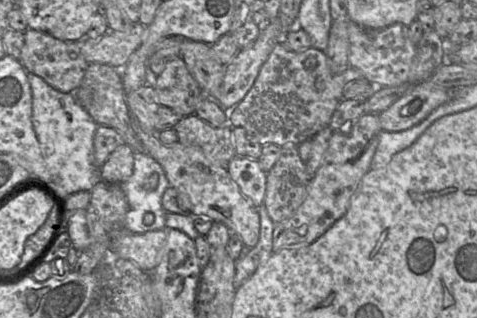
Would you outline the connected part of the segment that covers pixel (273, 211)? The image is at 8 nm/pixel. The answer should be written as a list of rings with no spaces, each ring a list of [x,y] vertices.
[[[285,145],[273,167],[267,172],[264,206],[274,223],[292,216],[303,203],[311,181],[298,145]]]

